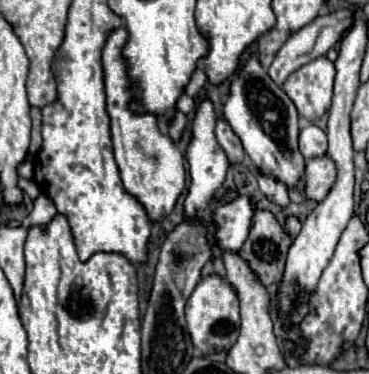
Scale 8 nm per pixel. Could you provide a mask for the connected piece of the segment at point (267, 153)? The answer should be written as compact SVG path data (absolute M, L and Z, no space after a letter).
M253 54L233 78L223 114L225 120L231 124L233 132L239 136L247 156L261 172L271 172L285 186L299 184L301 174L305 170L305 158L297 150L299 114L285 90L269 78L257 54Z

